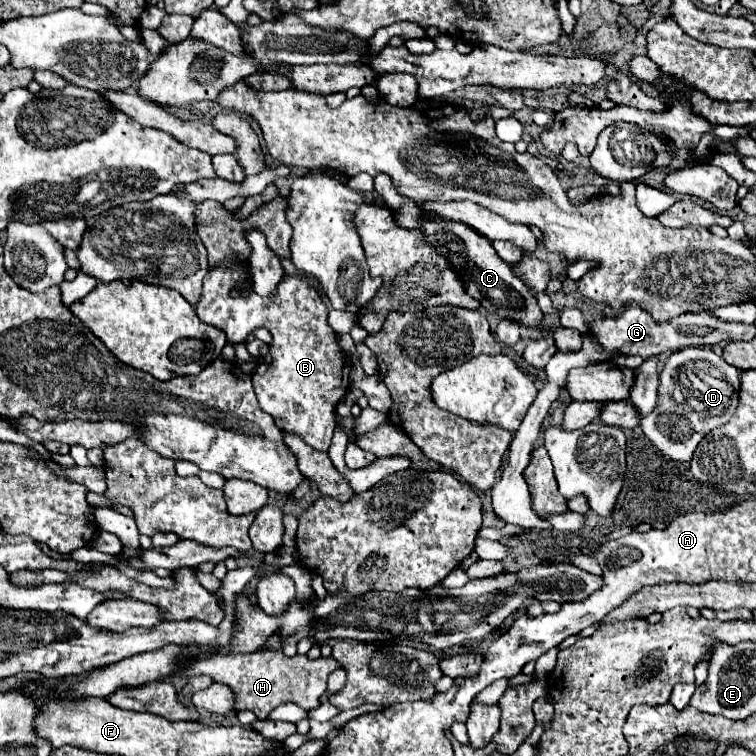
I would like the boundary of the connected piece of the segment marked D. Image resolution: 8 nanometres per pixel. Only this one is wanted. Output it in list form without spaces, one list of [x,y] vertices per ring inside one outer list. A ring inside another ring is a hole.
[[[687,347],[675,351],[661,371],[659,397],[653,413],[641,419],[647,439],[669,459],[691,461],[699,441],[713,429],[725,425],[737,409],[741,371],[727,365],[711,349]]]

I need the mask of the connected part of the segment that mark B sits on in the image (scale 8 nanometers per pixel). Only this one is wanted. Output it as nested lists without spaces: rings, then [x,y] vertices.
[[[223,259],[217,267],[209,269],[203,281],[203,293],[199,297],[199,303],[195,305],[197,317],[203,323],[223,329],[231,343],[245,342],[248,334],[260,327],[265,327],[271,333],[273,341],[269,343],[269,351],[257,359],[255,371],[251,375],[259,407],[275,419],[275,425],[281,431],[299,435],[307,445],[317,451],[327,451],[335,431],[335,407],[345,397],[349,387],[349,365],[343,357],[343,349],[335,341],[335,331],[327,321],[327,307],[321,295],[303,277],[285,275],[271,297],[259,297],[249,281],[247,267],[233,267],[231,261],[233,259]]]

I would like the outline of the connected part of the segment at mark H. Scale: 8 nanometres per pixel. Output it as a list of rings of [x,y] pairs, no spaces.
[[[263,649],[257,653],[247,655],[225,655],[225,657],[209,657],[203,661],[193,661],[183,669],[183,675],[209,675],[217,683],[223,683],[231,687],[235,693],[235,707],[237,709],[249,709],[257,715],[257,719],[269,719],[271,711],[281,703],[295,703],[303,707],[305,711],[319,707],[319,697],[327,689],[327,677],[331,671],[339,669],[339,661],[333,657],[319,657],[309,661],[307,655],[295,655],[285,657],[281,651]]]

